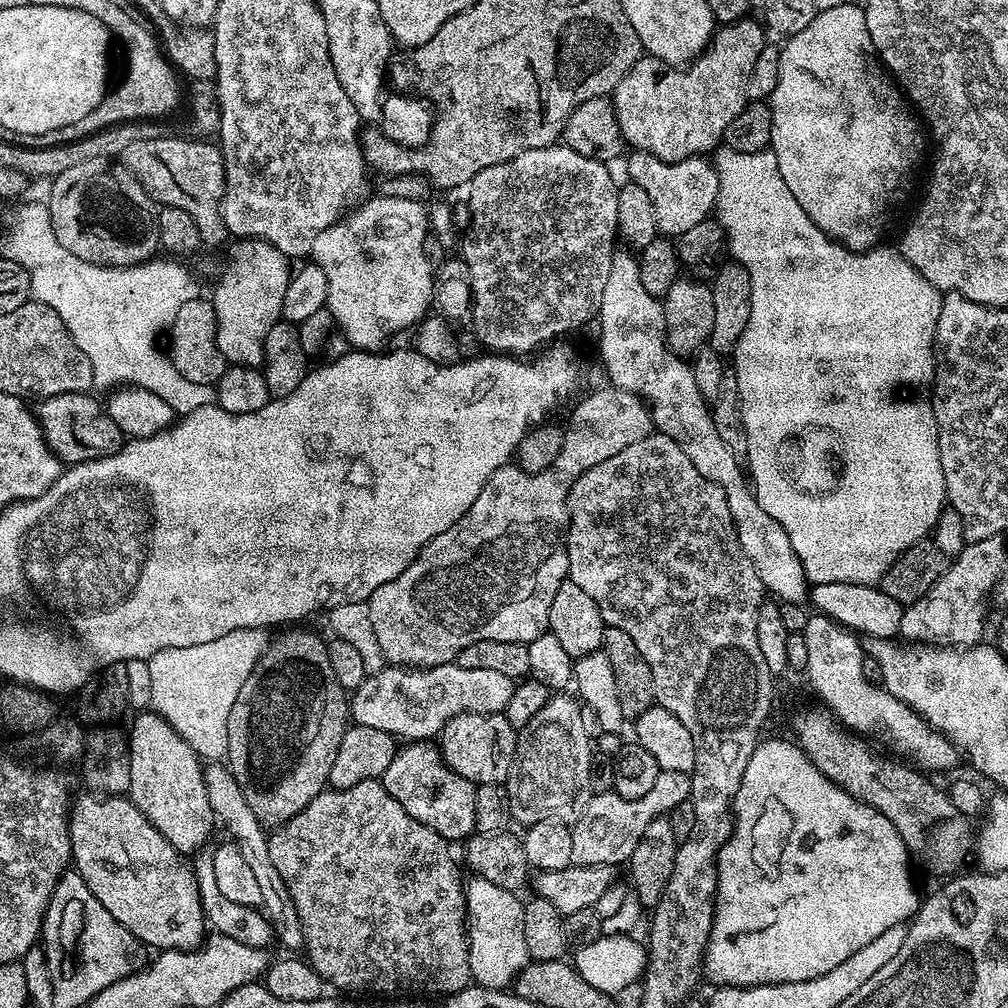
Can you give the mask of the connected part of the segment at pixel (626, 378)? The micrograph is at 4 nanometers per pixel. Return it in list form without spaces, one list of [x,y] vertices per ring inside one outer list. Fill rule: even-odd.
[[[613,251],[610,275],[606,277],[606,286],[602,293],[602,306],[598,313],[600,324],[600,360],[608,371],[611,387],[630,390],[635,396],[643,398],[652,414],[655,431],[662,436],[669,436],[682,450],[686,450],[686,458],[694,462],[694,467],[702,478],[710,478],[726,494],[726,506],[730,506],[730,518],[734,522],[734,530],[738,534],[738,542],[742,550],[746,550],[746,558],[754,562],[754,570],[758,570],[758,578],[762,578],[765,589],[772,592],[777,601],[785,604],[804,604],[810,596],[810,585],[806,570],[794,550],[790,546],[790,538],[762,506],[758,506],[758,498],[752,491],[751,483],[746,479],[745,469],[736,461],[730,446],[722,442],[718,430],[714,430],[712,409],[706,397],[699,392],[698,382],[694,382],[692,365],[683,356],[676,356],[670,350],[668,340],[664,336],[664,306],[663,303],[646,286],[642,286],[639,259],[631,251]]]

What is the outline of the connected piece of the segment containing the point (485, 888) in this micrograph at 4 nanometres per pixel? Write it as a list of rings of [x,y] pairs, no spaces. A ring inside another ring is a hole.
[[[472,876],[467,881],[464,901],[468,911],[468,957],[472,979],[481,988],[507,989],[530,963],[522,926],[525,901],[520,898],[517,893],[502,890],[502,886],[494,886],[494,882],[486,882],[481,876]]]

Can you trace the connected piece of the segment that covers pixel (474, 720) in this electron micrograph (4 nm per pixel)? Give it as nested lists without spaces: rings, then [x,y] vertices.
[[[463,712],[448,720],[448,724],[438,737],[438,747],[445,762],[471,784],[504,784],[512,769],[512,759],[516,749],[516,734],[517,729],[512,728],[510,722],[502,714]]]

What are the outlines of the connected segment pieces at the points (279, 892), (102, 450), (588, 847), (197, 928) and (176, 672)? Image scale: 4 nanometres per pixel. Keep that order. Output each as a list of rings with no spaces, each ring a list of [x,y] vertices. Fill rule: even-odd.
[[[220,762],[209,765],[205,769],[204,780],[213,815],[219,823],[221,821],[226,826],[231,843],[238,846],[245,863],[249,864],[249,867],[253,869],[253,875],[256,875],[258,886],[261,888],[261,909],[271,922],[273,937],[278,944],[280,942],[290,950],[301,951],[304,946],[302,924],[298,919],[294,900],[290,897],[290,892],[286,889],[286,884],[279,871],[275,869],[274,862],[271,861],[267,831],[258,822],[254,810],[250,810],[250,804],[246,802],[240,784],[233,777],[232,771],[227,765]]]
[[[71,392],[46,396],[39,401],[38,419],[46,442],[65,465],[81,464],[94,458],[114,454],[125,443],[126,437],[120,427],[110,418],[105,405],[87,392]]]
[[[678,770],[661,771],[658,774],[658,782],[654,782],[652,789],[647,794],[642,794],[642,798],[627,800],[619,796],[615,790],[595,793],[592,801],[586,806],[586,810],[582,810],[575,824],[571,825],[573,864],[627,865],[634,854],[634,846],[638,846],[646,826],[650,826],[654,818],[673,812],[682,801],[689,799],[691,794],[691,775]]]
[[[87,794],[71,801],[68,816],[68,833],[72,843],[72,860],[74,871],[90,886],[90,894],[110,910],[113,918],[130,934],[134,934],[141,945],[148,944],[155,950],[175,950],[191,952],[203,945],[206,939],[206,914],[200,901],[200,884],[195,873],[183,855],[170,846],[158,830],[138,810],[131,799],[124,796],[105,796]]]
[[[244,627],[238,630],[229,630],[229,632],[224,632],[220,636],[212,636],[212,640],[199,640],[196,644],[168,644],[168,648],[161,648],[158,652],[151,656],[148,660],[148,665],[150,666],[150,679],[152,679],[151,686],[151,709],[158,713],[160,716],[166,718],[170,722],[170,726],[173,726],[175,732],[179,734],[180,737],[186,743],[195,750],[196,755],[201,759],[208,760],[210,762],[216,762],[225,759],[228,755],[229,750],[229,731],[227,729],[227,723],[229,722],[230,709],[234,706],[234,701],[238,696],[238,691],[245,685],[246,678],[254,670],[254,666],[257,665],[261,658],[261,654],[264,653],[270,642],[269,633],[263,628],[256,627]]]

